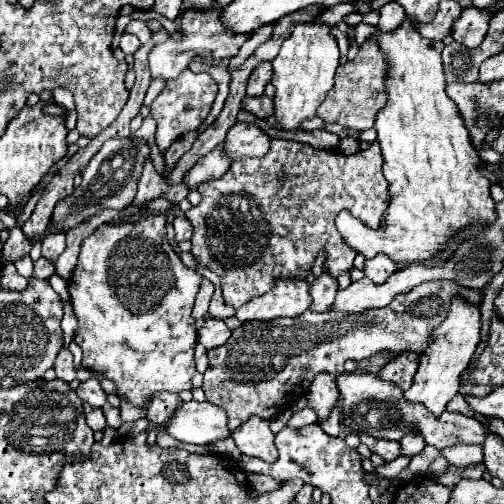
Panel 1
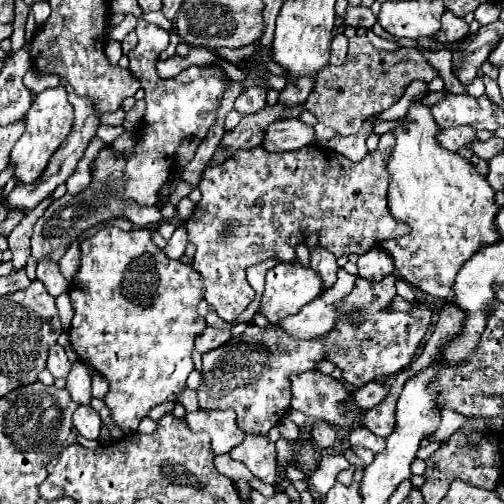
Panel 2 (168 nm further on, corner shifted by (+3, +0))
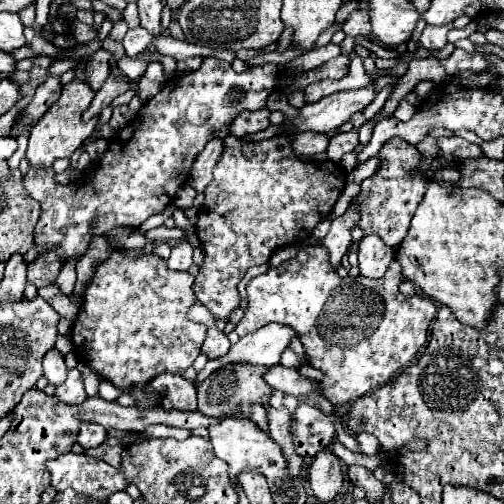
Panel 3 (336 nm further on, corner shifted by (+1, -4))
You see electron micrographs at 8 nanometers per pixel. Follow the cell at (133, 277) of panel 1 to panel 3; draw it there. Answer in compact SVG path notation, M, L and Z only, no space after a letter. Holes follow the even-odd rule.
M123 250L113 252L109 260L97 266L85 290L81 312L73 322L75 354L101 378L117 388L131 390L141 402L139 408L159 404L161 396L145 396L143 386L159 374L181 374L191 366L207 334L207 326L187 320L189 308L197 302L193 282L195 278L189 272L169 270L159 256L147 254L129 260Z

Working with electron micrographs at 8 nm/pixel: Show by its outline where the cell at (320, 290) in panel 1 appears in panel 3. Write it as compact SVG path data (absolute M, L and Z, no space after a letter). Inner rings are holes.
M349 206L341 218L331 220L331 230L323 238L323 246L331 254L331 266L337 268L341 258L347 254L351 246L351 230L359 222L359 206Z

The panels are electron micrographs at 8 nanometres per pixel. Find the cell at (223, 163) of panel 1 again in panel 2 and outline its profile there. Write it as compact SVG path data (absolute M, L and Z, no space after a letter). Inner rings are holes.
M303 104L297 106L297 108L293 108L293 110L285 110L285 108L281 108L281 106L267 106L267 108L263 108L263 110L257 112L257 114L245 116L245 118L237 124L237 128L225 132L225 136L223 136L223 140L219 142L217 150L219 150L219 152L225 152L225 154L229 154L229 156L235 156L239 150L255 148L255 146L261 144L263 132L265 132L265 128L267 128L271 122L275 122L275 120L279 120L279 118L297 118L301 110L305 110Z

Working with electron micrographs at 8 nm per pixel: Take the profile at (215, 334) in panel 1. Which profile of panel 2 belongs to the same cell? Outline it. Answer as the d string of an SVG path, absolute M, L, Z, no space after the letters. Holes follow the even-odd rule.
M205 328L197 338L195 338L195 348L203 354L209 352L213 348L219 348L223 344L227 344L227 340L231 338L229 330L221 330L221 328Z

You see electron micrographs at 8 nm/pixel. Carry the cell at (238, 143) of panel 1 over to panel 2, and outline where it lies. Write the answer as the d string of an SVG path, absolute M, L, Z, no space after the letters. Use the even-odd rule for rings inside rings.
M285 118L269 124L261 146L265 148L265 152L285 152L303 148L313 142L315 142L313 126L307 126L297 118Z

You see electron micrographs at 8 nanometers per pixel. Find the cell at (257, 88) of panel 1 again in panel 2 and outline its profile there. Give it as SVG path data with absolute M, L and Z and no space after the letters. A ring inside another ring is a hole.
M249 86L241 92L241 96L235 102L235 110L241 114L255 114L261 108L265 108L265 94L267 88L265 86Z

